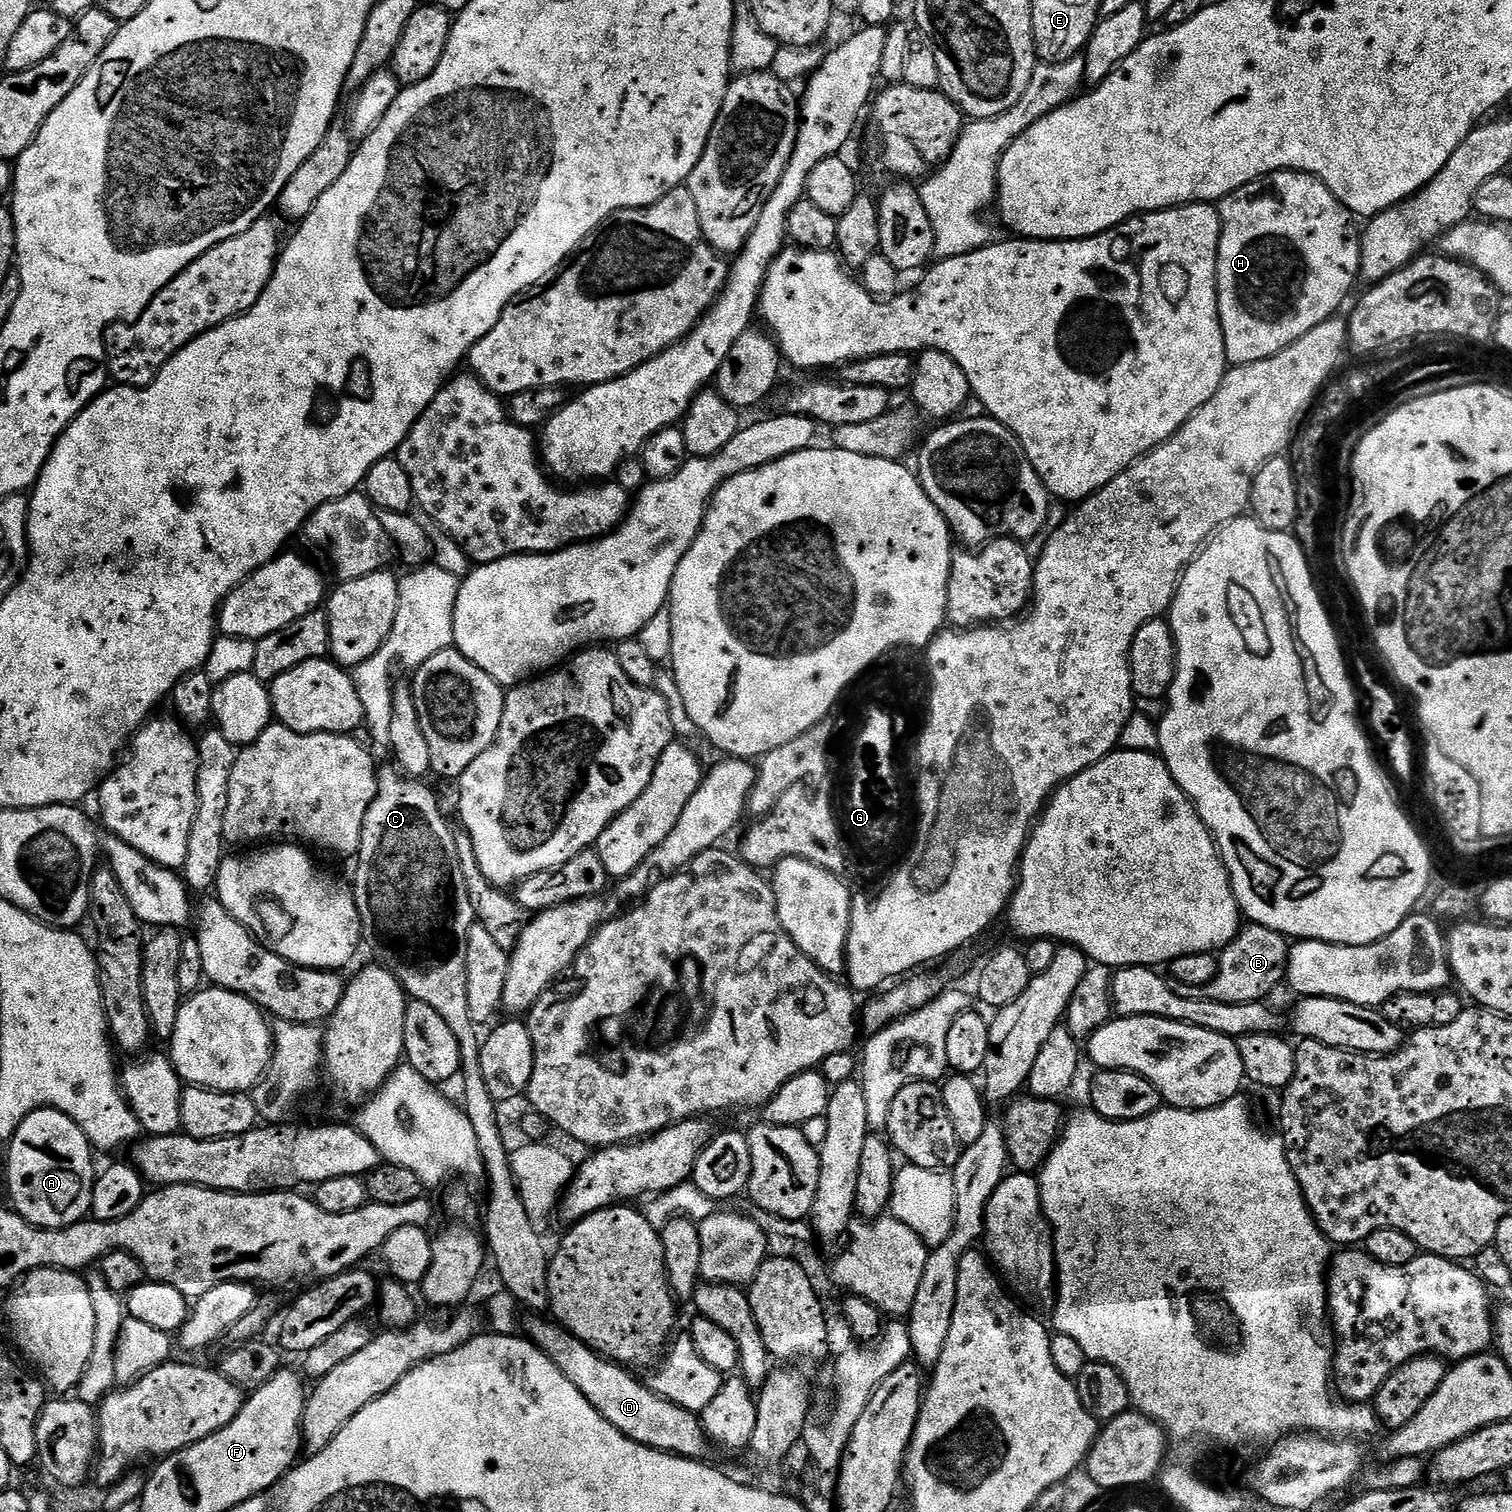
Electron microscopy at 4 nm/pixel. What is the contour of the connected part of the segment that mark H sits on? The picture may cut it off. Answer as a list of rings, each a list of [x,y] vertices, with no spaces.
[[[1273,172],[1271,176],[1264,176],[1261,180],[1250,182],[1238,190],[1234,190],[1229,196],[1225,196],[1223,200],[1219,201],[1218,211],[1220,214],[1220,245],[1218,246],[1218,266],[1216,267],[1216,293],[1218,294],[1220,325],[1229,365],[1253,364],[1262,362],[1271,356],[1277,356],[1286,346],[1298,342],[1298,338],[1302,338],[1302,334],[1314,330],[1314,326],[1333,319],[1339,313],[1336,311],[1343,306],[1344,299],[1351,294],[1352,287],[1358,284],[1362,232],[1358,227],[1357,217],[1353,216],[1351,210],[1317,176],[1308,176],[1304,172]]]

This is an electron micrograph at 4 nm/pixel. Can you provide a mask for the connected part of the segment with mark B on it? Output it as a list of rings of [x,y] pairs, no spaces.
[[[1249,923],[1247,926],[1241,927],[1240,933],[1222,950],[1222,967],[1209,984],[1201,988],[1176,984],[1176,993],[1182,998],[1206,998],[1210,1002],[1230,1002],[1231,1004],[1249,1004],[1255,1000],[1263,1001],[1268,998],[1264,996],[1270,995],[1279,984],[1283,985],[1285,983],[1288,974],[1289,951],[1289,937],[1284,936],[1281,932],[1270,930],[1261,924]]]

